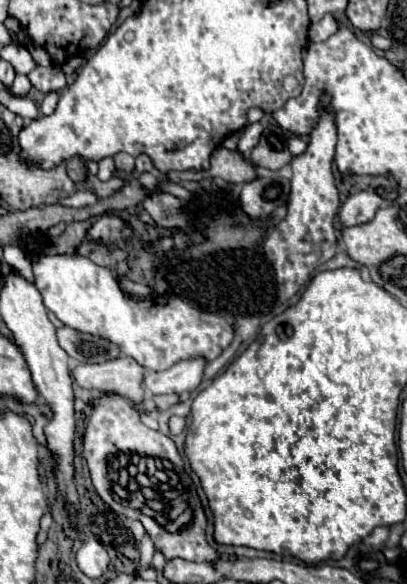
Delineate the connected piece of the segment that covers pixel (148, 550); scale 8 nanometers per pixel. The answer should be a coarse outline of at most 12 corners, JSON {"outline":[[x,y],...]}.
{"outline":[[149,534],[141,538],[141,566],[151,564],[155,552]]}

